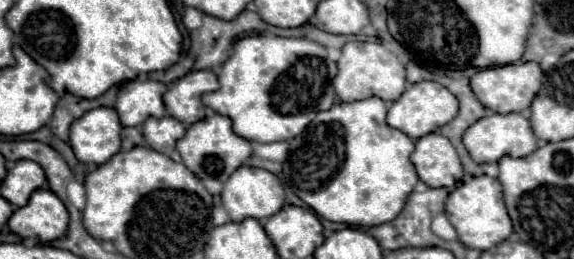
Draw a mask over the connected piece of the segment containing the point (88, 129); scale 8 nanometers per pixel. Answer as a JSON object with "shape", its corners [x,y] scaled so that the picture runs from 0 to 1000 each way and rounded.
{"shape":[[[172,413],[127,467],[120,560],[138,622],[176,637],[211,583],[211,498],[204,429]]]}

